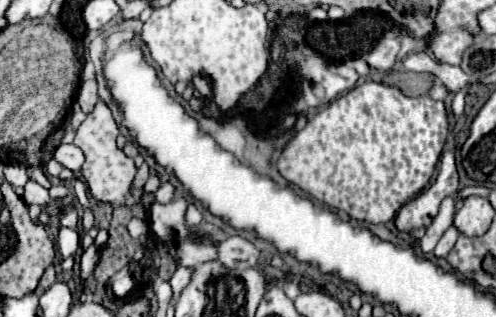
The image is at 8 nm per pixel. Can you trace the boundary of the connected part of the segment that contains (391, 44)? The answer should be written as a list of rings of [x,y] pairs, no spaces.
[[[386,35],[378,41],[378,45],[366,55],[366,61],[374,67],[374,69],[392,69],[392,65],[396,63],[396,55],[400,51],[400,41],[394,35]]]

